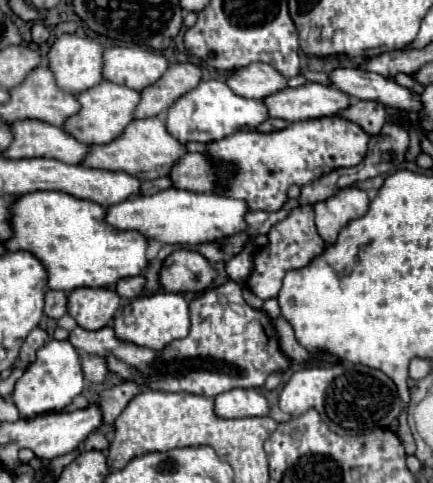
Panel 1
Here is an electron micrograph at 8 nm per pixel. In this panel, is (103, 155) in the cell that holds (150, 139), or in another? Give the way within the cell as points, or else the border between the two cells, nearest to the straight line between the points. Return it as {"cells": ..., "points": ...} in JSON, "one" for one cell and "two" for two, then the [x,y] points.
{"cells":"one","points":[[120,159]]}

